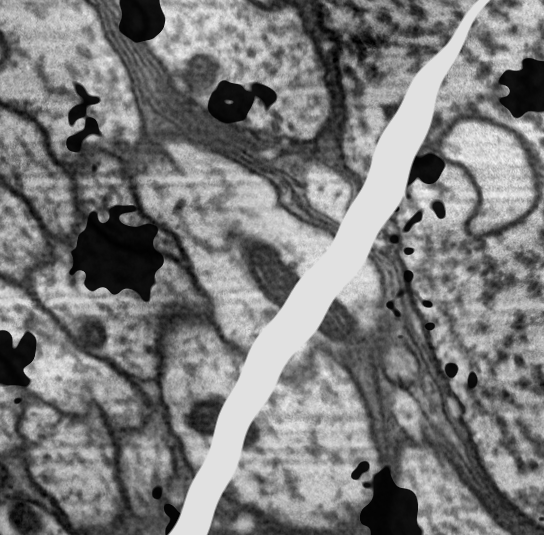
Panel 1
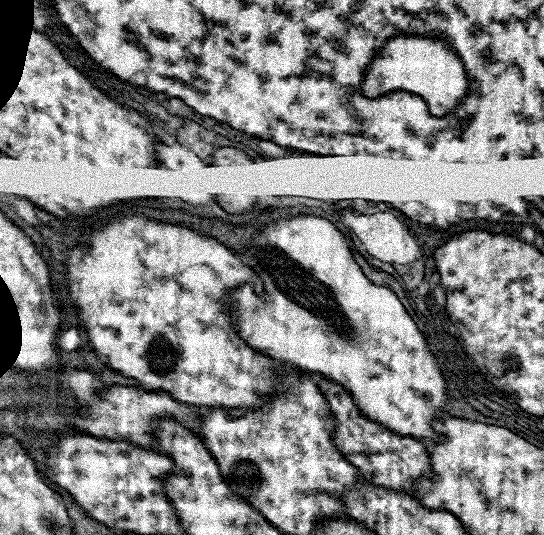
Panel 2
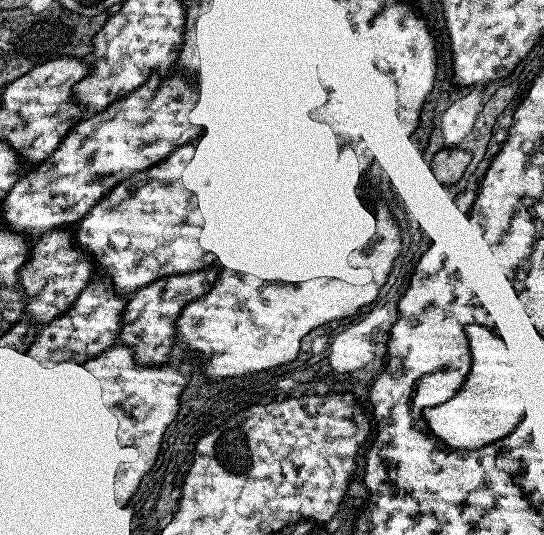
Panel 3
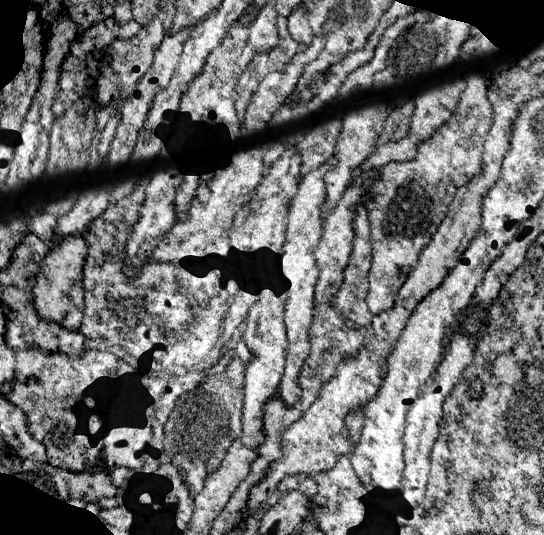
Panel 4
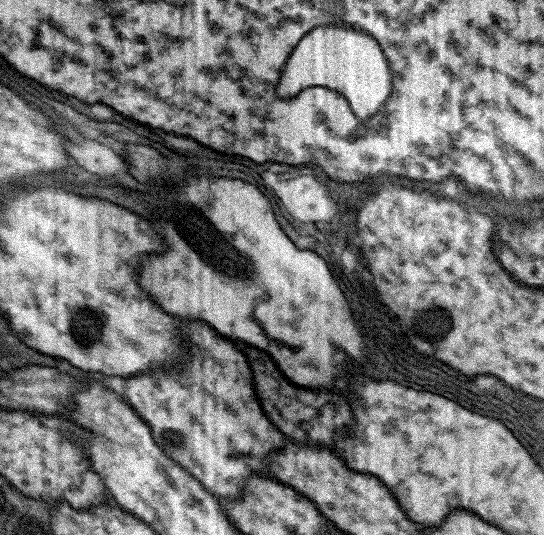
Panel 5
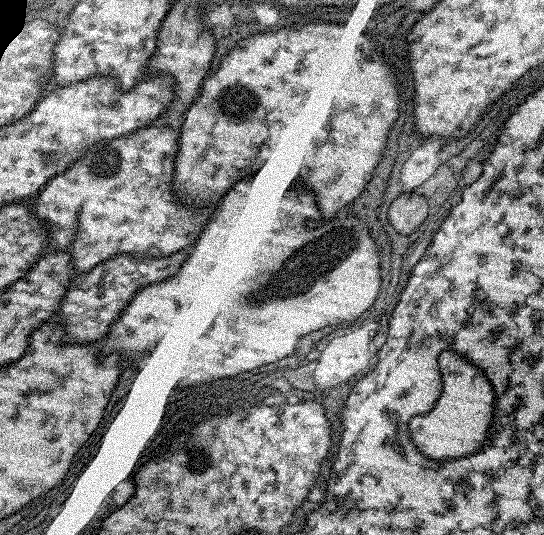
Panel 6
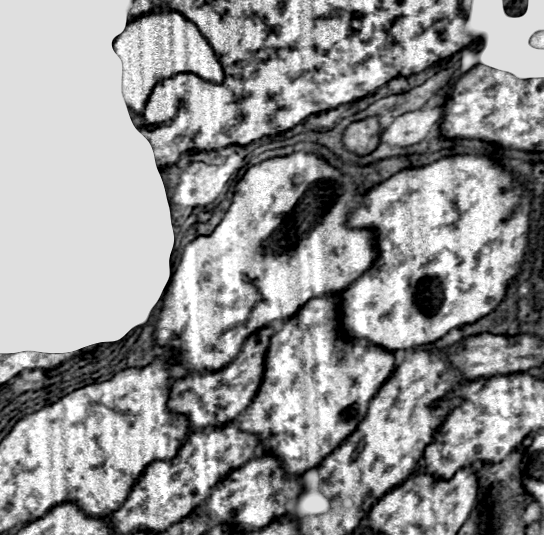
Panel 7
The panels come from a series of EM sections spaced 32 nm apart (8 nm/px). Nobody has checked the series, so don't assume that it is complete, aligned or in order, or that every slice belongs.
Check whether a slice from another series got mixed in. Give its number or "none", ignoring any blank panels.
4

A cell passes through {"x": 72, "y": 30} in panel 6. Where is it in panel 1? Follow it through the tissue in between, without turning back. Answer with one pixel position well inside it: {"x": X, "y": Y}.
{"x": 70, "y": 456}

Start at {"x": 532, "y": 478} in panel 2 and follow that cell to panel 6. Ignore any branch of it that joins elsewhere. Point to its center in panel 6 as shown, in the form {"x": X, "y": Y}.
{"x": 30, "y": 419}

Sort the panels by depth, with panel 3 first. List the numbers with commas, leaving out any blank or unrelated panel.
3, 7, 5, 1, 6, 2

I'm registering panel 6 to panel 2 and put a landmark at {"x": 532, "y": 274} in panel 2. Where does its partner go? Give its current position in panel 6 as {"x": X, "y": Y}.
{"x": 279, "y": 496}

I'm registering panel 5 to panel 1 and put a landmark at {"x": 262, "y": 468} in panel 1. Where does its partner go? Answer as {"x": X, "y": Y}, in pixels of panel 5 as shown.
{"x": 50, "y": 306}

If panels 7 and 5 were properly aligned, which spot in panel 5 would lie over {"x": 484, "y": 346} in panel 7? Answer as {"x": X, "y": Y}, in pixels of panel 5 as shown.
{"x": 32, "y": 378}

